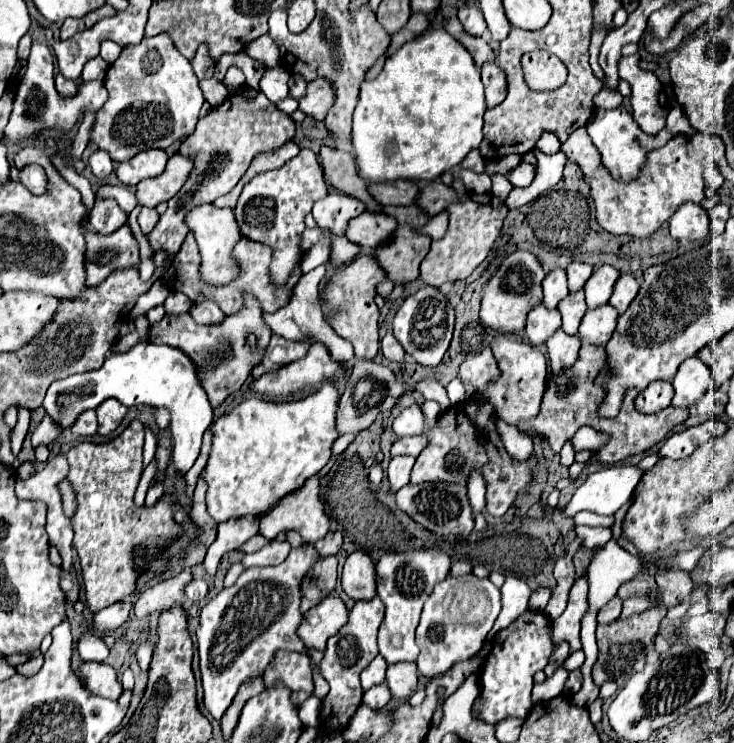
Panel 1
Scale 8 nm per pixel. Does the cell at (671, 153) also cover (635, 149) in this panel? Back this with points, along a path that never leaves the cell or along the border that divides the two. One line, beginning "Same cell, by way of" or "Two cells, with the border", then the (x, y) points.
Two cells, with the border (637, 177), (637, 175), (640, 175), (641, 167), (644, 165), (646, 154), (652, 150), (657, 150), (658, 148), (665, 146), (673, 138), (673, 136)

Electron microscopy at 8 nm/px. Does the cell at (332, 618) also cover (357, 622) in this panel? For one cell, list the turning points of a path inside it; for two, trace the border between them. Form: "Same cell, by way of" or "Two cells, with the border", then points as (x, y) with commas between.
Two cells, with the border (323, 651), (327, 648), (327, 641), (346, 624), (349, 611)

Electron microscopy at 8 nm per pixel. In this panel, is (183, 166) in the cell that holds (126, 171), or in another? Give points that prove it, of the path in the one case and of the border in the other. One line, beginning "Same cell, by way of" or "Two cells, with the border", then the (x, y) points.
Two cells, with the border (134, 188), (142, 180), (147, 180), (148, 178), (155, 178), (156, 176), (162, 174), (162, 172), (164, 172), (165, 170), (169, 158)

